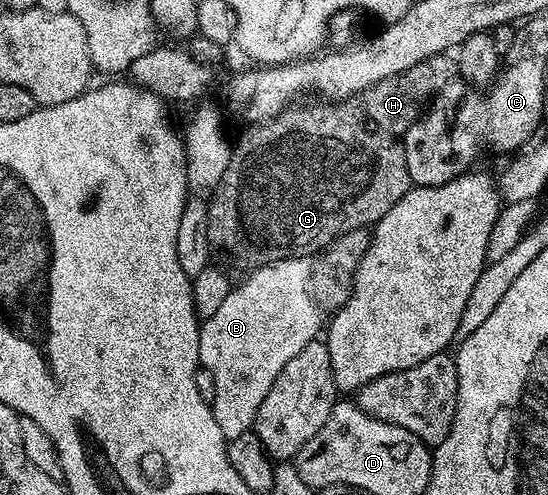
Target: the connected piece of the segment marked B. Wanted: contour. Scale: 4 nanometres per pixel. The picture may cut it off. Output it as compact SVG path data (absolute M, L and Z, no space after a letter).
M302 257L285 259L249 272L243 278L246 280L224 297L220 309L216 309L212 317L201 320L198 361L201 370L210 374L210 383L214 386L210 408L216 417L216 425L220 425L220 433L224 433L227 441L252 430L256 413L260 413L260 404L264 397L268 397L268 389L272 389L276 377L280 377L280 369L284 369L284 365L292 361L304 345L315 342L323 330L324 311L312 294L312 267L306 263L309 262Z

